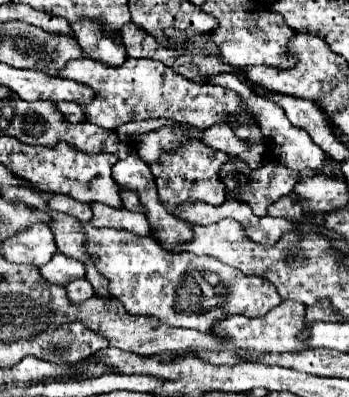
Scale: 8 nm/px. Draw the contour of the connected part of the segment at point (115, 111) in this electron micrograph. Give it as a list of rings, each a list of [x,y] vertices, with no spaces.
[[[88,57],[70,59],[60,71],[58,77],[78,81],[94,91],[90,103],[82,103],[86,121],[100,127],[112,129],[130,121],[142,121],[152,117],[166,117],[178,123],[188,123],[198,129],[206,129],[214,123],[222,123],[224,115],[234,115],[238,121],[252,121],[248,113],[238,109],[238,95],[230,89],[216,87],[212,83],[196,83],[184,77],[178,77],[162,61],[154,59],[132,59],[128,57],[122,69],[110,69]]]

